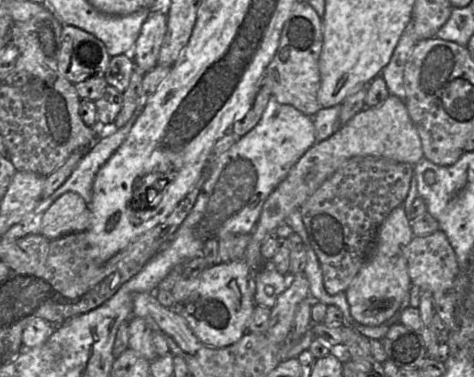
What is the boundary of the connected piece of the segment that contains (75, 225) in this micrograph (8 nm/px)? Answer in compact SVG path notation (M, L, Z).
M65 192L46 210L42 218L42 235L48 240L83 232L92 224L92 212L75 192Z

